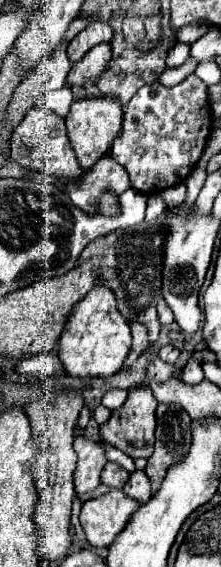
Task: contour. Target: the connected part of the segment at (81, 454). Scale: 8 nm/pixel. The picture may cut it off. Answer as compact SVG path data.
M77 436L75 452L77 452L77 468L73 472L75 494L93 492L101 484L99 474L107 464L99 440L85 440L83 436Z

